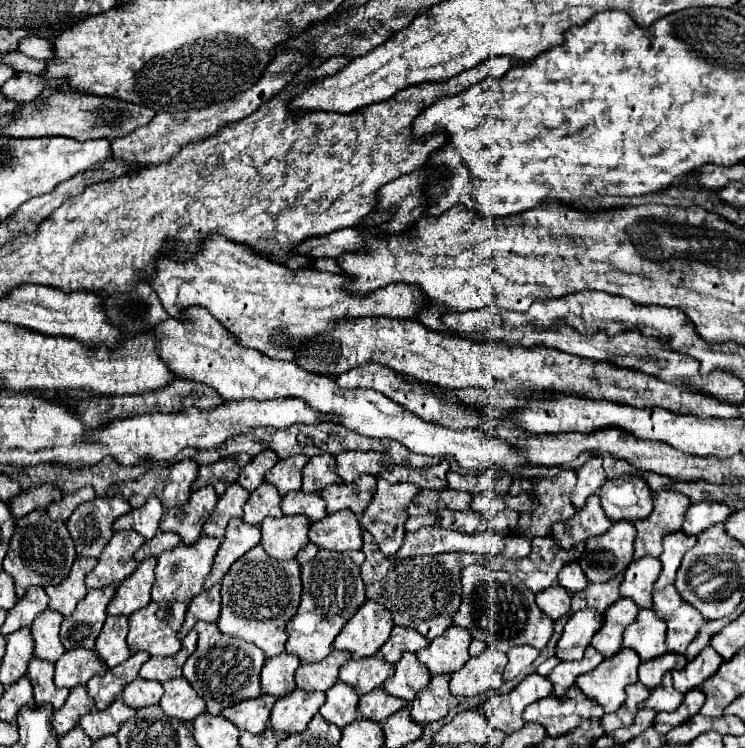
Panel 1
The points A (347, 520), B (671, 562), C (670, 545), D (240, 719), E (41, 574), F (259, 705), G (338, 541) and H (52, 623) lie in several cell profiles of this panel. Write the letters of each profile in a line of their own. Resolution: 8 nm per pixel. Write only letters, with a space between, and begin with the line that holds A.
A G
B C
D F
E
H

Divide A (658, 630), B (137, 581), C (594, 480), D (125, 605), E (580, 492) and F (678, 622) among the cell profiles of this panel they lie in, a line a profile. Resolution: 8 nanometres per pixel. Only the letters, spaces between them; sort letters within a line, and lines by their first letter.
A
B D
C E
F

